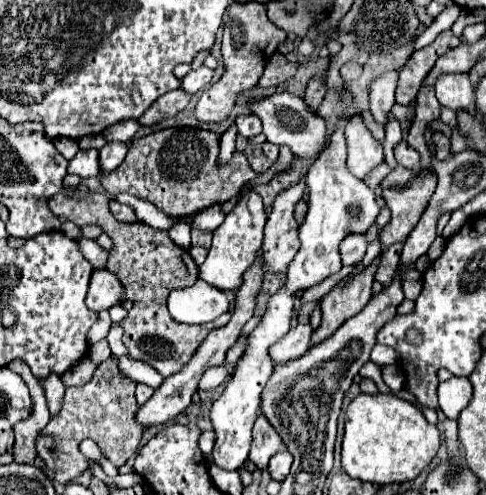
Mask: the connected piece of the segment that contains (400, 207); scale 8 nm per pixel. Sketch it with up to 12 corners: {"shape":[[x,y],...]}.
{"shape":[[434,175],[410,187],[384,189],[392,211],[380,233],[384,249],[404,241],[416,227],[436,189]]}

